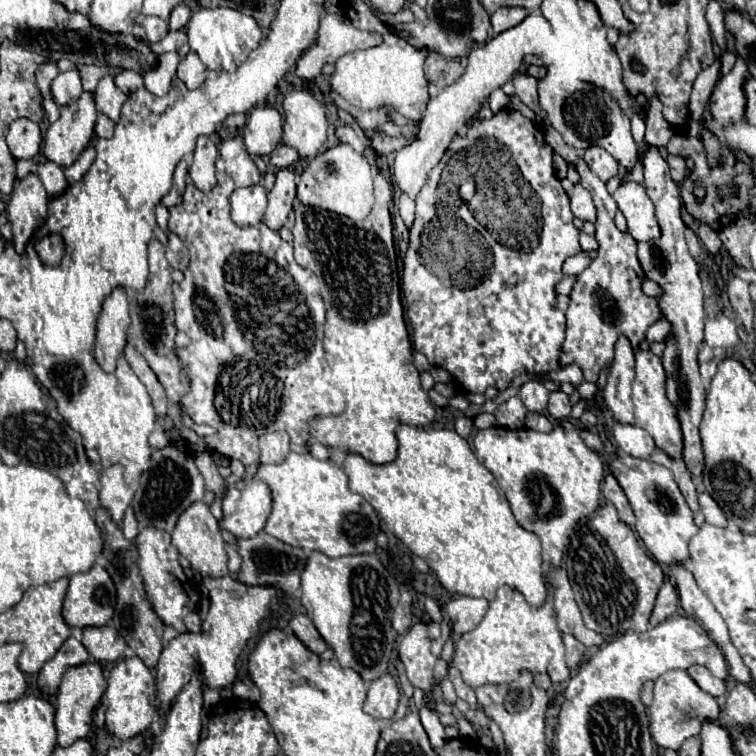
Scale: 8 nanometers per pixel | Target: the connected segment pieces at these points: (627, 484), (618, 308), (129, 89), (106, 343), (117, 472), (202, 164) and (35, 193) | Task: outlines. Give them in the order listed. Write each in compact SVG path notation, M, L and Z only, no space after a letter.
M616 456L608 470L618 480L620 488L624 490L634 514L636 514L636 532L640 534L644 546L648 552L660 562L660 564L676 564L688 560L688 542L698 532L698 526L694 524L692 510L688 508L682 492L678 490L672 474L668 468L654 464L650 460L640 460L634 456Z
M548 126L546 128L546 144L552 146L556 154L560 154L568 164L572 164L580 174L580 184L592 194L594 206L598 210L596 220L596 240L600 244L598 256L594 262L578 276L578 282L572 288L570 294L570 306L566 312L568 328L566 328L566 340L564 340L564 352L562 352L562 364L576 364L582 368L586 382L596 382L600 370L606 364L612 364L614 356L614 344L618 336L628 336L634 350L644 340L644 332L648 326L660 320L660 310L656 308L656 298L650 298L642 292L642 280L644 270L640 268L640 262L636 258L636 240L632 240L630 234L624 234L614 224L614 214L618 210L614 198L606 190L606 184L588 168L588 164L582 158L582 152L568 146L562 136Z
M123 70L122 74L114 76L116 80L116 86L124 92L124 94L132 94L136 88L142 88L144 82L142 82L142 76L134 70Z
M118 286L102 302L102 310L96 320L94 358L106 372L114 372L116 356L120 356L126 346L128 328L130 328L128 296L126 290Z
M112 464L108 468L102 468L100 474L100 504L110 512L114 522L120 522L124 516L124 510L130 506L130 500L134 496L132 488L126 484L122 476L122 466Z
M204 138L198 142L192 164L188 168L188 176L190 176L192 184L202 192L210 192L216 186L216 178L214 178L216 156L218 156L218 148L216 148L214 140Z
M28 174L20 182L16 182L10 202L6 206L8 220L12 224L12 242L16 252L26 254L26 244L34 236L34 232L44 224L48 208L48 194L40 184L38 176Z

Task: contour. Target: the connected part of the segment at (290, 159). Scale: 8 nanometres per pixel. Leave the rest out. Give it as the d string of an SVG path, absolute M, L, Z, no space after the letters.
M278 144L276 152L272 152L270 156L270 164L278 170L282 168L290 168L292 164L296 164L300 160L300 154L292 148L292 146L286 146L286 144Z

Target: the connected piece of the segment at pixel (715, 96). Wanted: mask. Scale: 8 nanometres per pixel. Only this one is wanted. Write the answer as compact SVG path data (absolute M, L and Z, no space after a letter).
M736 58L734 68L720 78L710 98L710 110L716 126L724 128L726 124L734 124L744 118L744 110L746 110L744 82L746 80L748 80L748 68L744 60Z

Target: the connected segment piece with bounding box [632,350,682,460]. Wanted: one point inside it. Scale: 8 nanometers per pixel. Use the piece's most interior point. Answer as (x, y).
(653, 413)

